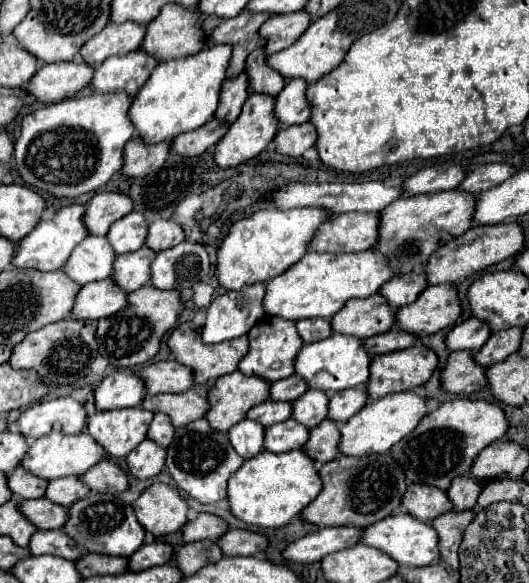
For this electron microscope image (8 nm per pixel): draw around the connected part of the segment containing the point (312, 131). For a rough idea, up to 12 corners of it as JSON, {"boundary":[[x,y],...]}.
{"boundary":[[312,123],[282,127],[276,151],[302,157],[318,139]]}

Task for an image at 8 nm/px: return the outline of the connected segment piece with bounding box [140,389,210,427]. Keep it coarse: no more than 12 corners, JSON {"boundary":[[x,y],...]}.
{"boundary":[[148,395],[140,407],[170,415],[182,427],[208,413],[206,395]]}

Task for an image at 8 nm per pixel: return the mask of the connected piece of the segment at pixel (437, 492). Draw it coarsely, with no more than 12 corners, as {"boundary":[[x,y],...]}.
{"boundary":[[410,485],[402,505],[420,521],[452,509],[448,493]]}

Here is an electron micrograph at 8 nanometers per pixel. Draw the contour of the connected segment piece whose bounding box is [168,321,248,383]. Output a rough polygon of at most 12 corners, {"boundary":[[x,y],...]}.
{"boundary":[[180,323],[168,345],[198,383],[236,371],[248,337],[208,345],[202,327]]}

